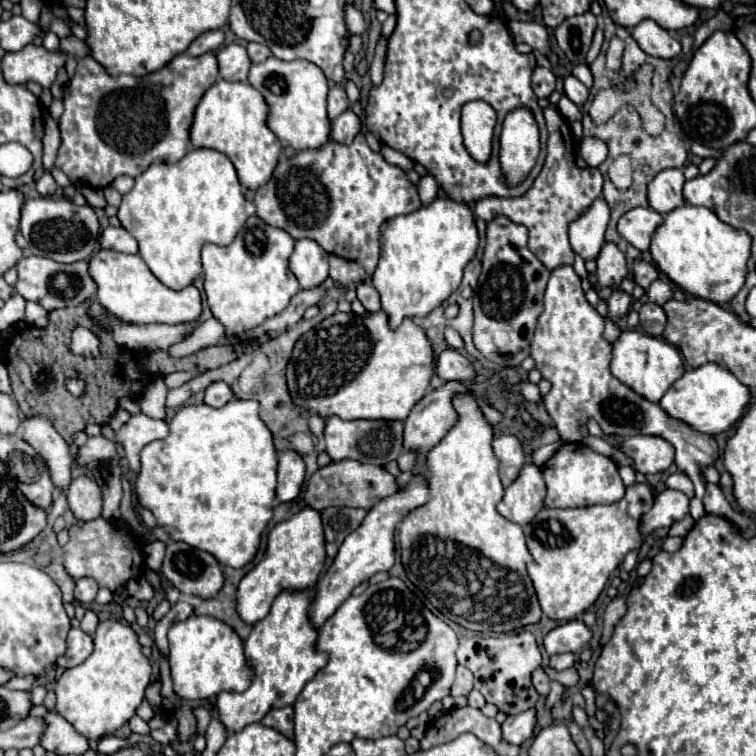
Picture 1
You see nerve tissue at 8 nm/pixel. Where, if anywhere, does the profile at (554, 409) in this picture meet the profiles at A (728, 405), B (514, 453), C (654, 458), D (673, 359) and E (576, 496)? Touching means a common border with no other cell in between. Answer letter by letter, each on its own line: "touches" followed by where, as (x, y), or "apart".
A: touches (683, 421)
B: apart
C: touches (651, 435)
D: touches (625, 383)
E: touches (572, 441)

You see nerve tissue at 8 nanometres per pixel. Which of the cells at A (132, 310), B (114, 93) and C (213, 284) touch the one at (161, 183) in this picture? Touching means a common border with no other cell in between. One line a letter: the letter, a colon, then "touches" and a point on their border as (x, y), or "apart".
A: touches (157, 277)
B: touches (163, 163)
C: touches (218, 245)

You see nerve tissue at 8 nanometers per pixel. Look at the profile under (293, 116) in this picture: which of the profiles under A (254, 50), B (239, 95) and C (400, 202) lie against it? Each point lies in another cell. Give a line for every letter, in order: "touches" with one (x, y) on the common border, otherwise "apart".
A: touches (262, 61)
B: touches (267, 111)
C: touches (312, 148)

